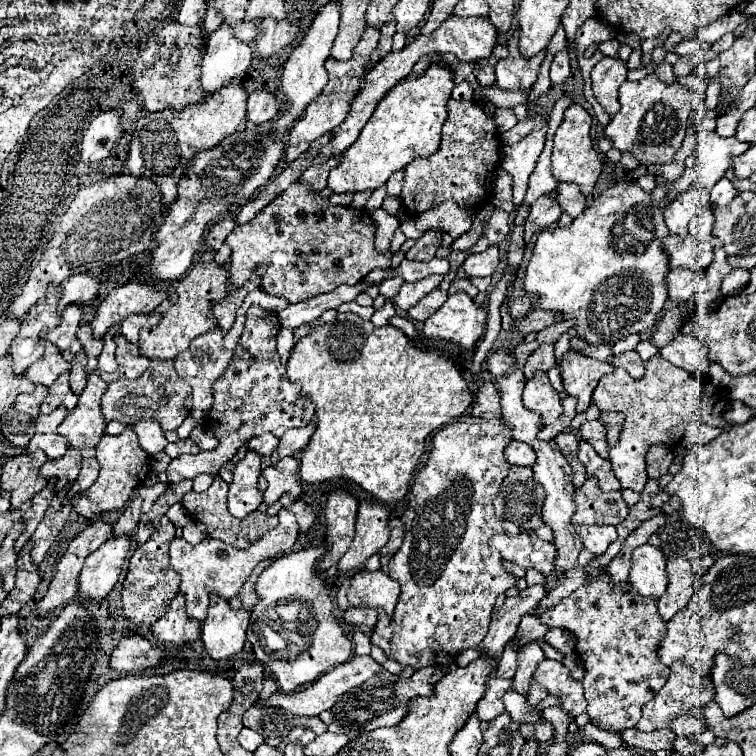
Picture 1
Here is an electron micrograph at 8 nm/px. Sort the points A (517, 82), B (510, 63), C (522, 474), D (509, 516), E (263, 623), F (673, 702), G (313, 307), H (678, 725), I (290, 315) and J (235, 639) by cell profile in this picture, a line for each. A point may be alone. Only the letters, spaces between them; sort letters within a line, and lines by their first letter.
A B
C D
E
F
G I
H
J

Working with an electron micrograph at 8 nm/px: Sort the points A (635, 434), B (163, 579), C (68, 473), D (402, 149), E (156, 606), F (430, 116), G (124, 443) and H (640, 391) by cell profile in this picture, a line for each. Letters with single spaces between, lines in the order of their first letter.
A H
B E
C
D F
G

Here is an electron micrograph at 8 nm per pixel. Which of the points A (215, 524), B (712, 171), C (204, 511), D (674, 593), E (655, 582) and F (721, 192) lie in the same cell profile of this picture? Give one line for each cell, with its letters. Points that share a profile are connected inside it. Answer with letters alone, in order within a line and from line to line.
A C
B
D
E
F

